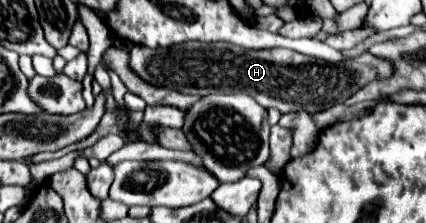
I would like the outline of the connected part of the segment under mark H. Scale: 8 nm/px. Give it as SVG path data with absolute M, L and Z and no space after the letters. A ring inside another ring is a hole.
M184 42L178 46L170 48L160 48L152 50L146 46L132 46L130 50L130 66L144 78L146 82L154 86L166 86L170 90L182 92L182 94L198 94L198 96L208 96L208 94L230 94L230 92L246 92L250 94L260 106L264 108L278 108L282 114L296 112L296 110L306 110L308 114L326 110L334 104L342 104L348 100L352 94L356 94L360 88L364 88L368 82L374 80L384 80L394 74L394 64L386 58L378 58L370 52L364 52L356 58L346 58L342 62L324 62L324 60L314 60L304 54L296 54L286 48L276 48L276 50L244 50L238 46L228 46L224 42L216 44L200 44L200 42Z

